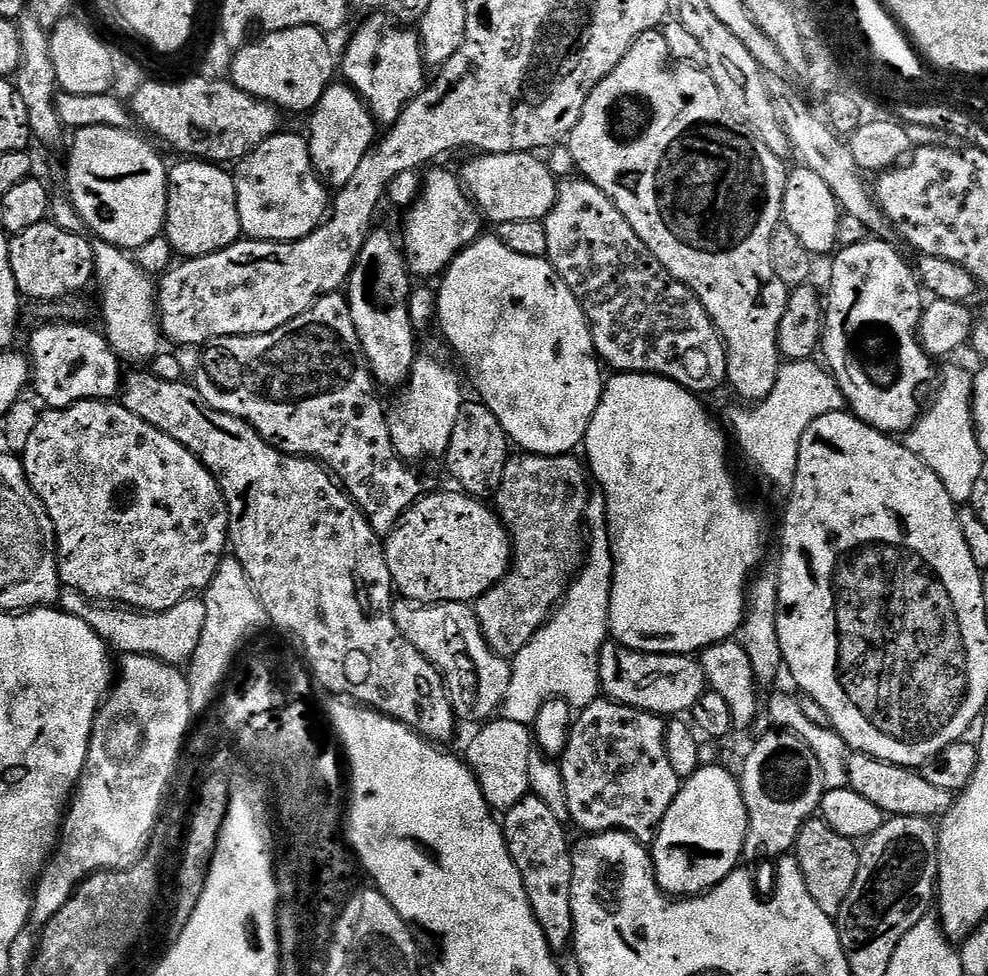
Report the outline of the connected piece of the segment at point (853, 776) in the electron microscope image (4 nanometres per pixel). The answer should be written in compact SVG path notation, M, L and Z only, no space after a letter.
M864 752L849 755L847 759L847 783L855 792L862 794L874 806L878 806L889 817L917 816L918 818L943 818L954 803L953 793L942 786L934 786L924 775L911 768L903 768L885 760L868 756Z

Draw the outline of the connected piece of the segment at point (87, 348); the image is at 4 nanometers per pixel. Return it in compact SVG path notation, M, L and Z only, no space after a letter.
M44 322L32 336L30 351L30 380L48 408L69 408L80 400L107 400L119 397L122 392L122 361L108 344L103 331L95 332L84 322Z

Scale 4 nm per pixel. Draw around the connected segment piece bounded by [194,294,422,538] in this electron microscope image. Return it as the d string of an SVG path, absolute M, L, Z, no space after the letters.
M343 295L323 296L313 308L306 310L306 314L294 318L294 322L286 322L286 326L282 326L270 334L227 336L221 340L212 341L203 349L201 368L194 375L194 387L200 392L200 399L207 407L218 410L222 414L230 414L239 420L245 420L269 444L275 444L277 448L290 453L292 456L319 460L339 481L344 491L351 496L357 506L364 511L364 516L370 522L370 526L376 531L376 535L381 538L387 538L400 525L400 520L404 517L404 511L412 504L415 504L422 495L419 478L408 469L411 467L394 450L394 442L390 438L390 430L388 429L386 407L384 408L379 394L376 393L378 391L377 382L372 376L368 359L362 350L362 342L358 342L358 330L354 330L354 318L350 318L350 306Z

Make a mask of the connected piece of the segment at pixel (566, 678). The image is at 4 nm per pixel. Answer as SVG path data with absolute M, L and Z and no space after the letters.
M603 523L596 524L590 528L590 539L586 544L586 559L576 577L571 584L568 585L563 600L560 601L555 612L549 616L548 621L538 629L534 634L534 638L530 638L530 642L526 642L526 646L522 646L522 650L517 652L511 661L512 681L510 682L510 690L506 690L506 698L504 699L504 707L502 709L503 719L513 720L519 724L529 726L535 725L538 714L542 710L542 706L548 700L565 700L567 704L571 704L573 709L583 710L586 706L590 706L601 695L600 686L600 652L603 650L606 641L609 639L608 631L608 607L610 606L610 598L612 597L612 545L608 539L608 529Z

